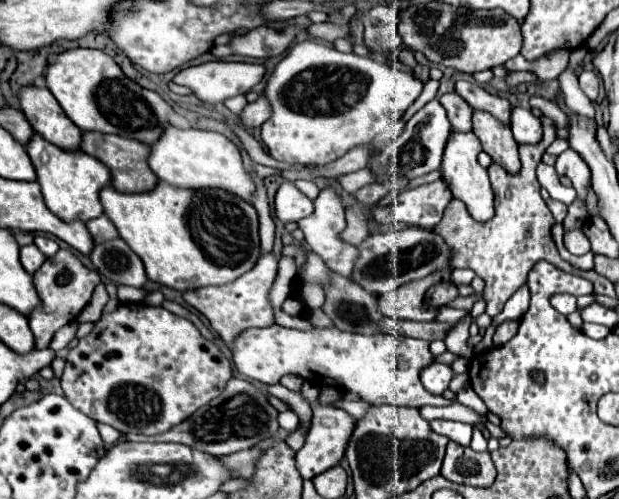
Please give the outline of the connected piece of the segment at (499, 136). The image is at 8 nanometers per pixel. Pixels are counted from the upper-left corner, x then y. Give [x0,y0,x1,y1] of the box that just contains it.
[473,111,521,175]

